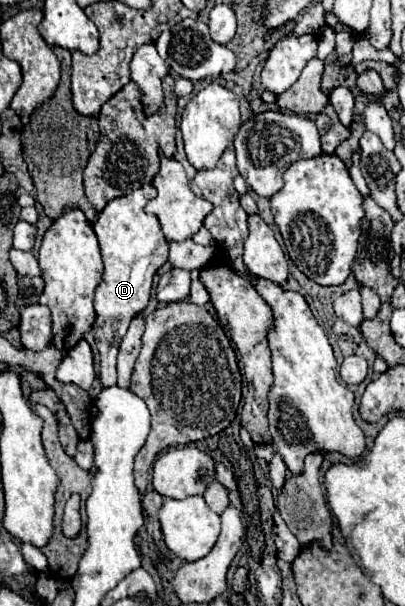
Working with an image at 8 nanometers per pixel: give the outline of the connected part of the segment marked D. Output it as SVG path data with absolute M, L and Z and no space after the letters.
M152 184L144 185L125 197L113 199L99 213L99 219L93 223L95 235L101 245L101 255L105 263L103 279L95 291L95 313L97 319L93 323L93 337L101 355L99 361L99 377L103 387L117 385L117 351L119 343L125 337L129 323L135 315L139 315L151 297L153 275L169 257L169 245L159 229L159 221L155 215L147 215L143 209L147 199L142 192L157 192Z

